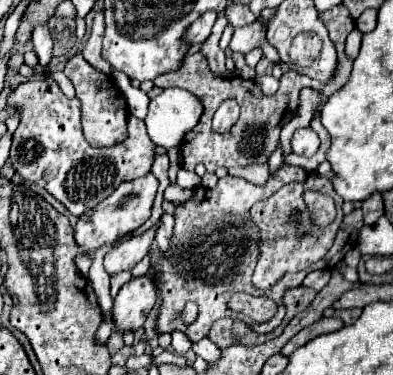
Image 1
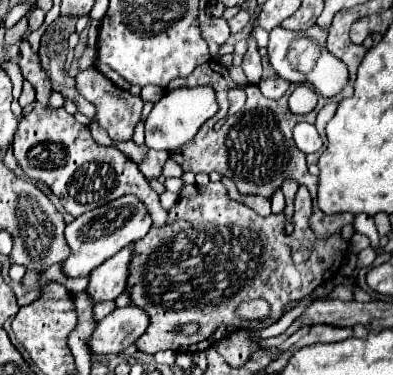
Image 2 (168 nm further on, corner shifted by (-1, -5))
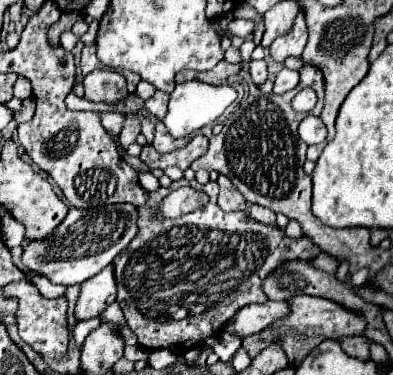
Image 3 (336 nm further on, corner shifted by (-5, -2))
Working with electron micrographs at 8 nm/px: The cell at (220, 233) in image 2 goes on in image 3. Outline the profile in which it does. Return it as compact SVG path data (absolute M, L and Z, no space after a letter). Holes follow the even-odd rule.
M177 180L169 188L149 192L149 200L139 210L137 236L131 244L113 260L113 272L117 282L117 302L127 318L129 328L135 332L137 342L145 350L169 348L175 354L183 354L197 346L203 338L215 336L227 324L227 320L243 306L255 302L267 302L261 284L263 276L269 276L283 260L311 260L317 268L335 274L335 260L319 256L315 244L305 236L299 240L287 238L279 228L267 228L247 220L241 212L223 212L217 206L217 182L201 186L197 180ZM175 186L191 186L211 196L203 208L183 214L175 220L153 222L151 214Z

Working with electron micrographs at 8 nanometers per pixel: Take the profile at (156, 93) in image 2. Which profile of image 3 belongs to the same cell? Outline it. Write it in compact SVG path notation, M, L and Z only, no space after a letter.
M157 90L153 98L145 100L145 108L147 108L147 112L151 112L151 114L157 116L159 120L163 120L163 116L167 114L167 102L169 102L169 94Z

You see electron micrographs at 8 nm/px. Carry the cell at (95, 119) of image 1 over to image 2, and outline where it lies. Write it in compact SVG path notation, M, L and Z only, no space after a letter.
M87 67L85 71L79 71L75 77L75 87L77 91L91 101L97 107L97 115L95 121L99 123L99 127L103 127L107 131L107 135L111 137L113 143L119 141L129 141L133 137L133 129L137 125L137 121L141 119L141 109L143 109L143 99L131 95L129 91L117 87L111 79L107 79L103 73L99 73L95 67Z

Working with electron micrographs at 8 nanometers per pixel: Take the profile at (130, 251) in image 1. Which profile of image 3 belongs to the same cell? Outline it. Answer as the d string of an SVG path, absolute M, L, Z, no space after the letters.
M107 266L103 268L103 272L81 284L81 292L75 306L77 322L99 316L111 302L115 302L115 296L117 296L115 276L111 272L111 266Z

